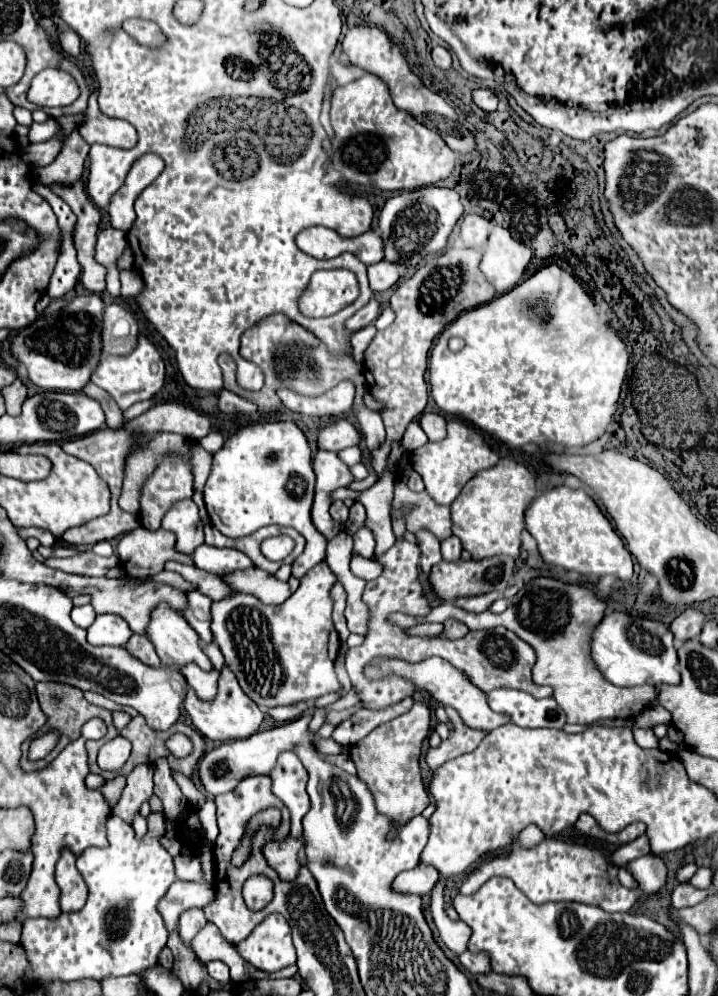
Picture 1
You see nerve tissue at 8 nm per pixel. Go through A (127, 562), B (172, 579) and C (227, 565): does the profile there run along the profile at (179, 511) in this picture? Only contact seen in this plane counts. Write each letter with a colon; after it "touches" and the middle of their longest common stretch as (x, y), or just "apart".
A: touches (175, 541)
B: apart
C: touches (196, 547)

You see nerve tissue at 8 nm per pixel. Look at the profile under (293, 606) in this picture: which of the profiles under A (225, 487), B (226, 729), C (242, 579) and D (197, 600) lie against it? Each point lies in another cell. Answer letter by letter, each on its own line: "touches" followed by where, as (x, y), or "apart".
A: touches (310, 569)
B: touches (242, 688)
C: touches (260, 599)
D: touches (211, 621)

